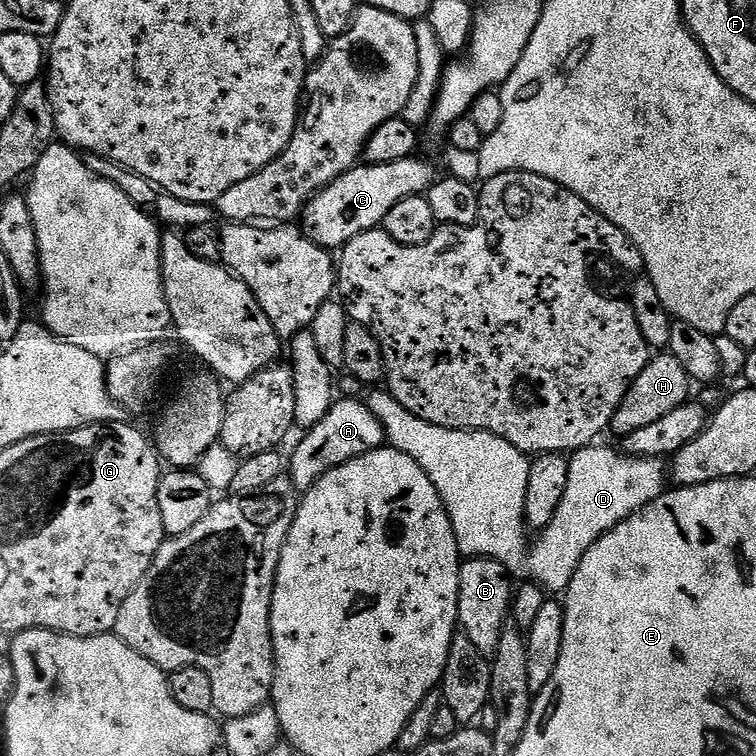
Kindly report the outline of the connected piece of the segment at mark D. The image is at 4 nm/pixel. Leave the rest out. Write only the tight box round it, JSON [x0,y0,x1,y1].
[366,390,666,594]

